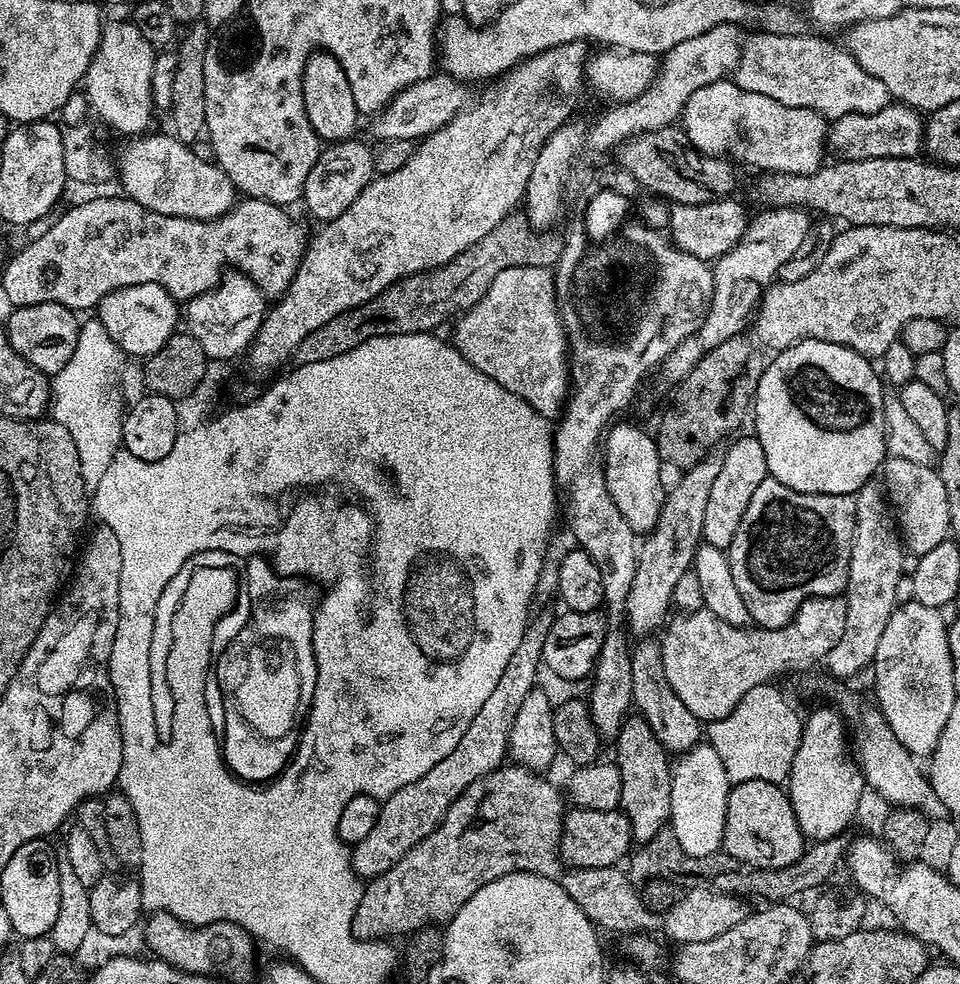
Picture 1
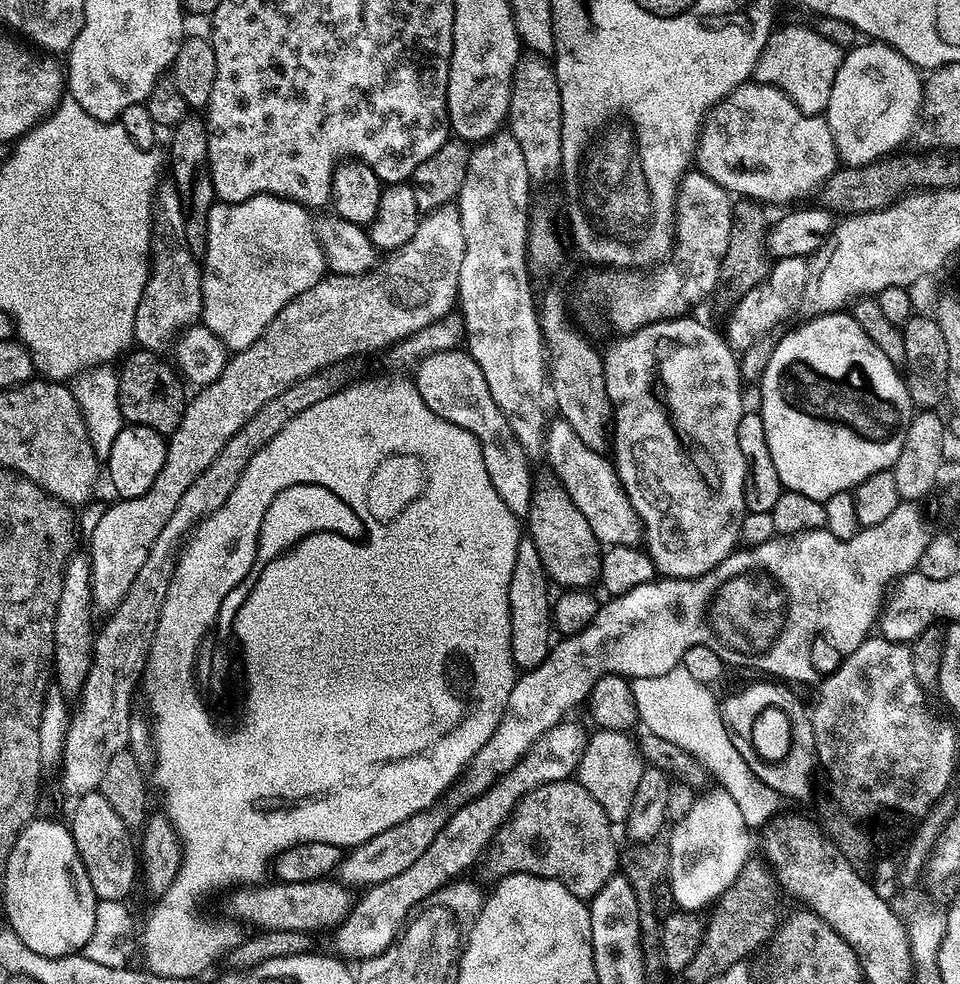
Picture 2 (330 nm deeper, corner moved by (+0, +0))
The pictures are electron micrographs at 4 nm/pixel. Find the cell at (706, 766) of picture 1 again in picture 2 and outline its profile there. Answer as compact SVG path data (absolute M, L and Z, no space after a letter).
M723 790L712 791L697 795L690 810L675 821L676 825L671 825L666 884L672 887L675 907L689 914L699 913L699 908L707 909L715 904L753 855L753 833L742 818L737 803Z

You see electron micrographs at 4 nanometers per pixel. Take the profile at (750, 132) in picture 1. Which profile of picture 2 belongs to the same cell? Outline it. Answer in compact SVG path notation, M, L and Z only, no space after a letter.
M860 42L857 48L843 53L838 74L834 78L834 90L830 90L830 102L826 119L836 143L836 153L847 167L857 168L895 153L896 148L912 131L917 131L924 106L924 80L921 69L911 64L898 50L889 44Z

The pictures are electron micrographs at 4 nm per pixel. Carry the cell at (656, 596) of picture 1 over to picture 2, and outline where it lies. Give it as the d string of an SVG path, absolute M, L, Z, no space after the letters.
M572 718L555 724L549 732L540 736L536 745L505 776L500 777L478 798L466 802L449 815L438 838L434 838L434 842L426 846L426 854L422 854L422 858L418 858L414 866L359 893L358 899L349 908L348 915L335 925L335 951L348 962L363 962L386 951L423 900L430 898L430 894L434 894L439 888L463 877L467 873L464 871L483 852L485 855L486 849L495 841L496 833L504 827L522 797L530 794L530 790L538 790L538 786L569 779L575 773L584 747L588 745L588 737L589 733L583 732Z

